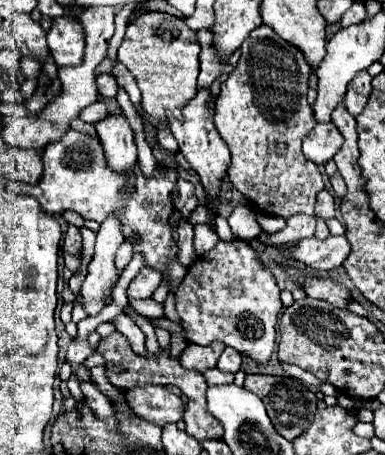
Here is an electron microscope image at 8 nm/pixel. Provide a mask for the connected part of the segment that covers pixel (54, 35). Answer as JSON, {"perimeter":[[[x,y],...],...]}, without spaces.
{"perimeter":[[[53,18],[53,24],[47,32],[47,44],[57,66],[81,64],[85,50],[85,34],[79,18]]]}

